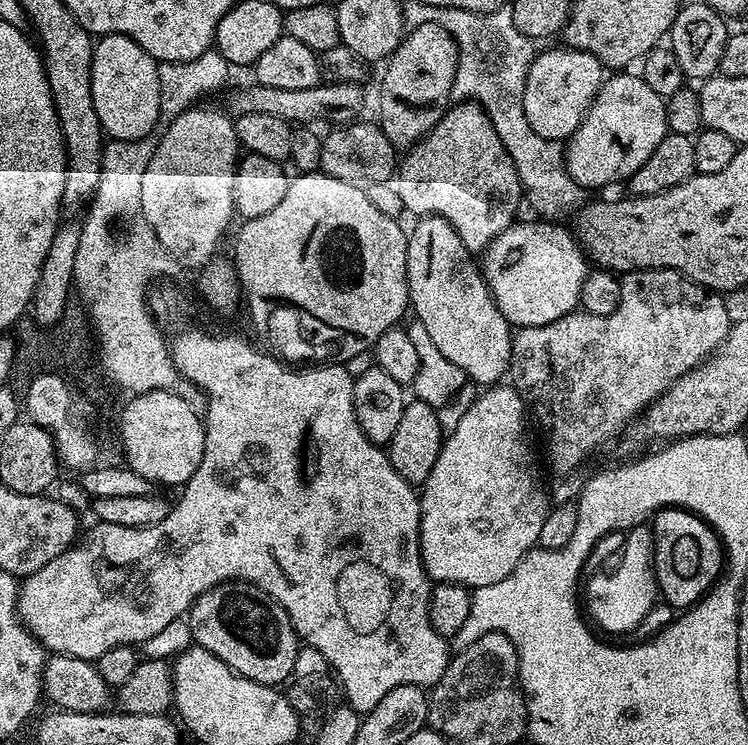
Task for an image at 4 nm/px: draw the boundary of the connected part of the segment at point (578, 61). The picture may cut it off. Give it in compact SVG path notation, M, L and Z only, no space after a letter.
M559 47L537 51L526 74L522 106L526 110L526 122L530 122L534 134L564 142L572 137L574 130L578 130L582 118L588 113L588 107L604 84L606 69L594 54L577 48Z

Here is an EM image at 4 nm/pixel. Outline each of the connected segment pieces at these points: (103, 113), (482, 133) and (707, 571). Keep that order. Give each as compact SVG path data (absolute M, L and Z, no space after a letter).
M123 34L101 36L92 50L92 97L100 127L114 140L140 140L152 134L159 114L159 63Z
M456 102L449 107L448 111L439 122L433 126L427 134L412 145L403 153L402 159L399 161L394 177L394 183L398 190L398 198L402 198L402 206L404 212L410 214L413 212L413 217L419 218L422 216L441 216L446 218L446 222L450 222L450 226L454 226L454 230L458 230L458 238L462 238L462 242L473 254L483 253L495 236L502 234L502 230L506 230L517 219L516 211L520 208L520 200L522 204L522 189L520 187L520 179L518 178L518 170L514 170L514 162L510 158L510 154L506 154L506 146L502 146L502 140L498 138L498 132L494 130L494 126L490 122L490 118L484 112L483 108L475 102Z
M666 512L660 516L658 524L652 524L654 546L658 548L658 574L662 588L674 606L692 604L698 594L716 596L716 588L732 576L732 566L726 566L718 560L718 542L712 534L694 520L690 514L682 512Z

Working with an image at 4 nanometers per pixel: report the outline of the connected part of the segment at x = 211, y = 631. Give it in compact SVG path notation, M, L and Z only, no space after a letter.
M226 580L206 590L186 613L197 645L226 662L232 672L259 684L280 686L294 670L298 637L286 610L270 594L245 580Z

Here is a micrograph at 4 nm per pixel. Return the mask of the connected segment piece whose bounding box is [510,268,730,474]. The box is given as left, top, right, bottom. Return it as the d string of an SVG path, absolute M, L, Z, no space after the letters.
M639 268L636 272L623 273L619 277L619 281L620 305L618 310L614 310L614 314L599 316L598 314L577 310L558 318L558 322L550 322L546 326L517 328L512 337L510 384L524 400L531 419L533 421L536 419L540 423L540 428L544 431L544 448L548 451L548 460L552 463L552 468L556 472L575 473L577 471L575 468L582 467L591 458L592 452L598 451L603 444L610 443L612 436L618 435L633 419L632 424L645 409L651 407L667 391L676 379L682 378L692 368L696 368L707 360L728 336L730 319L728 320L728 308L724 305L725 297L721 293L713 292L711 288L703 288L702 285L694 283L681 272L676 272L673 268Z

